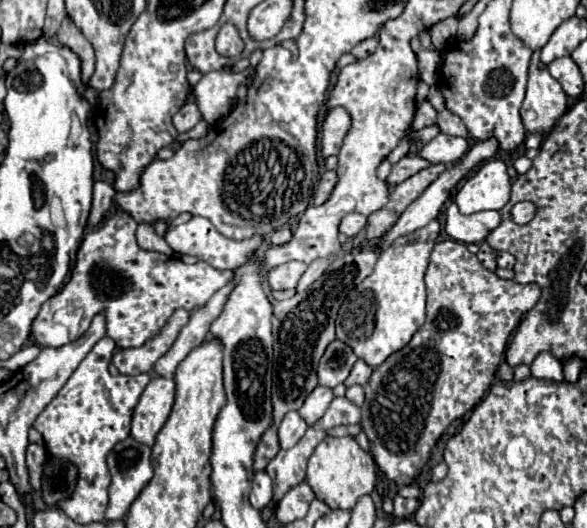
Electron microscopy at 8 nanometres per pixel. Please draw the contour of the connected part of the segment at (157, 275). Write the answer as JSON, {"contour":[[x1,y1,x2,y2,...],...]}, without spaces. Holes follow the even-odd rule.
{"contour":[[118,209,114,217,82,239,70,281,44,303,32,325,32,337,38,345,60,347,78,339,90,327,94,315,104,311,108,337,112,337,120,349,140,347,160,331,176,309,200,309,218,289,232,281,232,271,216,269,206,261,186,265,162,253,142,251,136,243,136,227,138,223,126,211],[126,275,132,275,132,279,126,279],[116,293,120,299,112,299]]}

